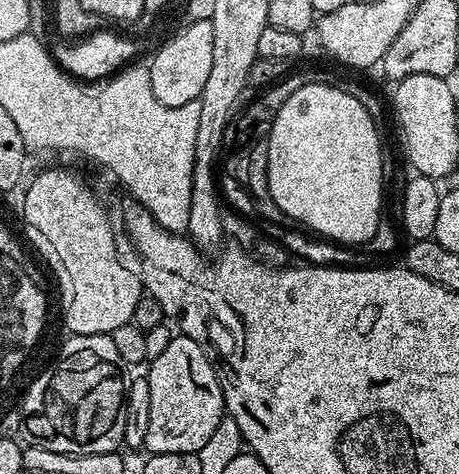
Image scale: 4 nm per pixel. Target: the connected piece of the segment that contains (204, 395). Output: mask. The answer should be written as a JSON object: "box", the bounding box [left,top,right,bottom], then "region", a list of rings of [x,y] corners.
{"box":[144,334,227,456],"region":[[[174,334],[171,345],[159,353],[148,364],[149,388],[151,389],[151,417],[147,417],[147,437],[144,450],[150,456],[159,454],[191,454],[203,449],[215,427],[227,415],[225,394],[221,391],[221,380],[217,378],[217,368],[207,352],[191,337]]]}

